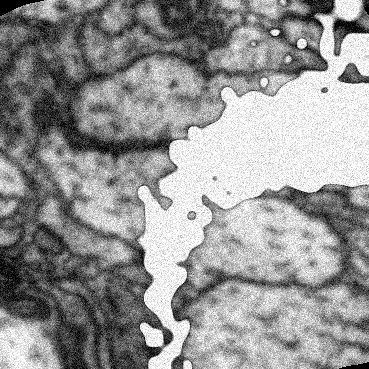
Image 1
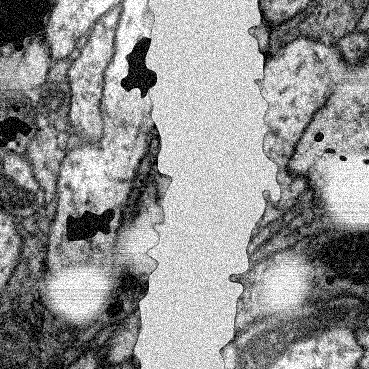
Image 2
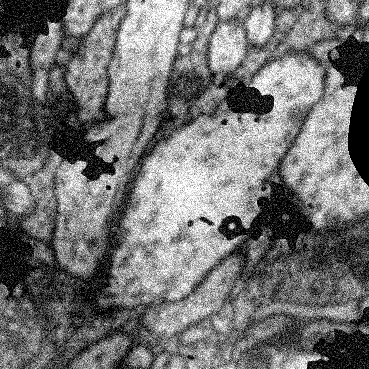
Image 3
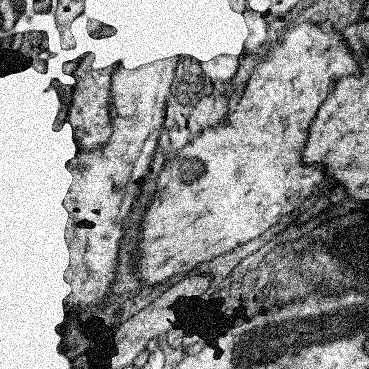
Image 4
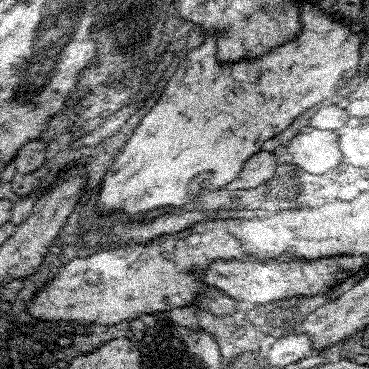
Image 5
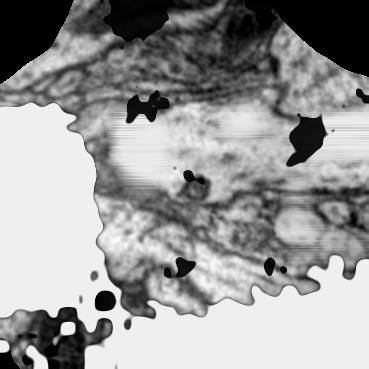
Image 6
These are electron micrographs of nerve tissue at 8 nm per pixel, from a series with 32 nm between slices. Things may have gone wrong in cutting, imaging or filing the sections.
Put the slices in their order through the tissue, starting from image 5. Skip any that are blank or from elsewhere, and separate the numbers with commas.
5, 6, 4, 2, 3, 1

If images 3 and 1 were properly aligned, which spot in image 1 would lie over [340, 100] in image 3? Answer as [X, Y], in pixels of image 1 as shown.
[320, 310]

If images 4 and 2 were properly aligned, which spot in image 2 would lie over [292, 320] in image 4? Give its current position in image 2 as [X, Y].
[290, 318]

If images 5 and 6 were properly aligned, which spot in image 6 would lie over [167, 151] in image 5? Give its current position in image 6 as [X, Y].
[188, 141]

